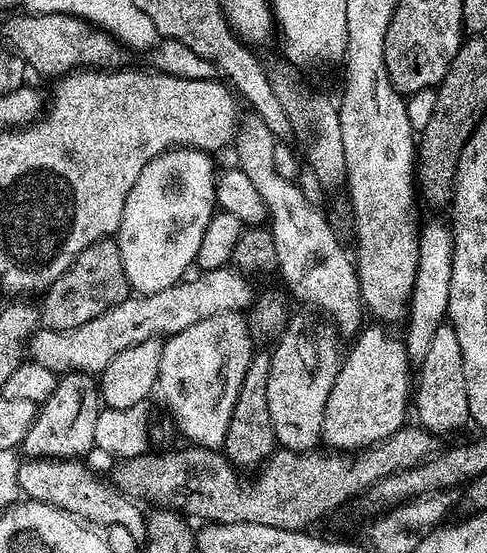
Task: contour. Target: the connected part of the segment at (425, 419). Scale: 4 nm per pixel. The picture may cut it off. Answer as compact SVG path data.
M449 322L437 326L433 338L429 341L429 350L425 358L417 366L417 379L413 384L413 412L419 415L418 423L429 432L444 434L443 432L455 432L469 424L469 398L465 390L465 370L461 362L461 345L457 343L457 334Z

